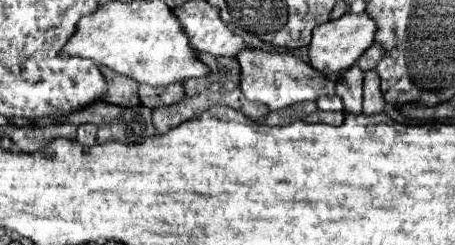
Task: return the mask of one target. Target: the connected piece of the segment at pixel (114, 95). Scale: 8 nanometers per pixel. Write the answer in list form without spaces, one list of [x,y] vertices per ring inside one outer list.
[[[101,68],[101,70],[107,80],[107,96],[105,96],[107,102],[121,106],[121,108],[137,104],[137,82],[135,80],[119,76],[111,72],[109,68]]]

